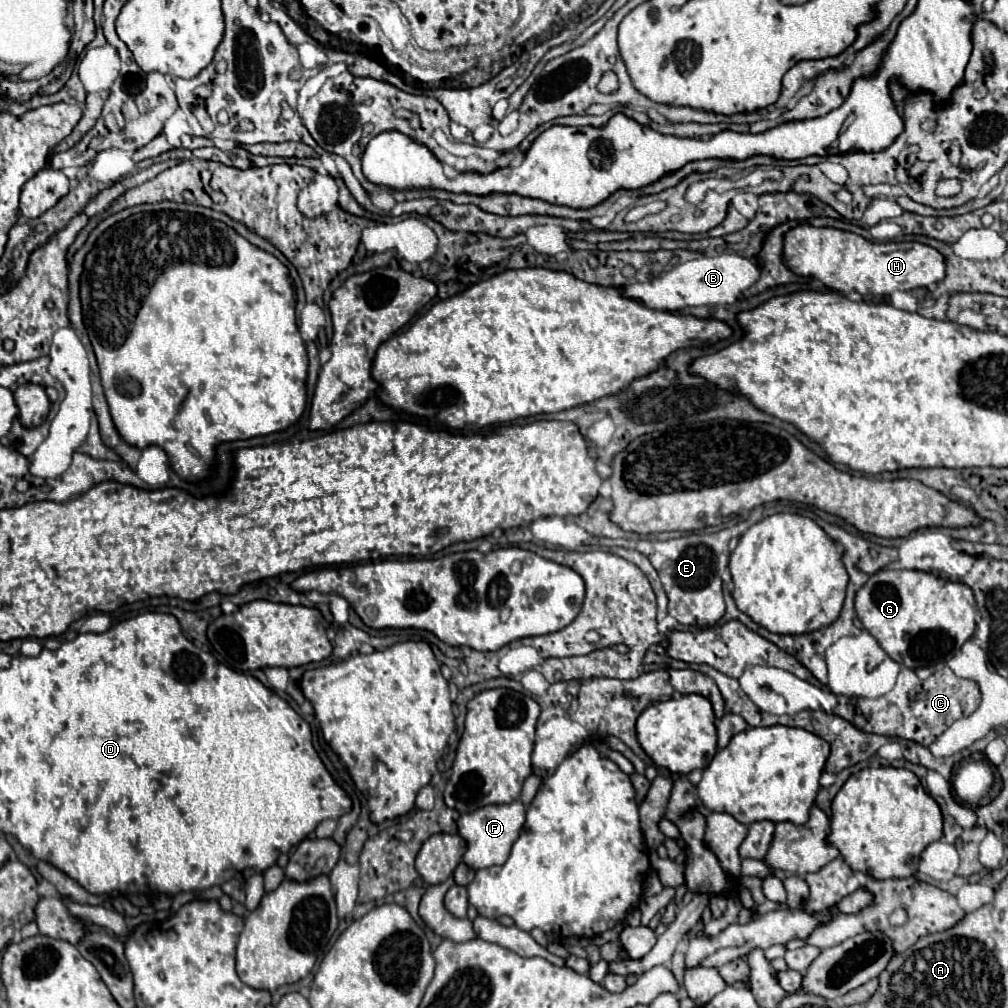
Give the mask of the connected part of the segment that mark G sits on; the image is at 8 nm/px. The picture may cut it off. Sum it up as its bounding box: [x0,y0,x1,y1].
[854,568,976,670]

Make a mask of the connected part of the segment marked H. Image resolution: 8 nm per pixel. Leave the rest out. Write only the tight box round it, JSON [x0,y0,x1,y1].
[782,222,946,296]

